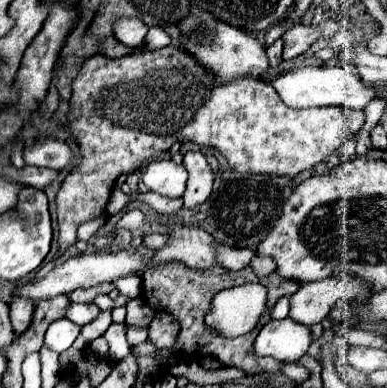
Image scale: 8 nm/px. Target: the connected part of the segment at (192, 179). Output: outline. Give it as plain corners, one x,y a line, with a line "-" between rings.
186,152
184,154
184,168
188,170
188,186
182,196
184,208
196,208
208,196
212,194
212,184
214,184
214,172
202,152

